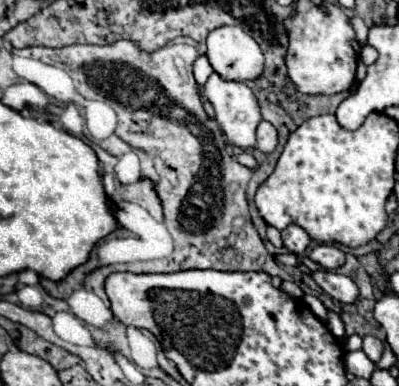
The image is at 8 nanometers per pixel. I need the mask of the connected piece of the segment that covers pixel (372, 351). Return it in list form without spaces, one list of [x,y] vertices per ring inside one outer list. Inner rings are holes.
[[[365,336],[363,338],[363,352],[367,354],[369,360],[373,360],[377,364],[381,358],[381,352],[383,352],[383,342],[375,336]]]

